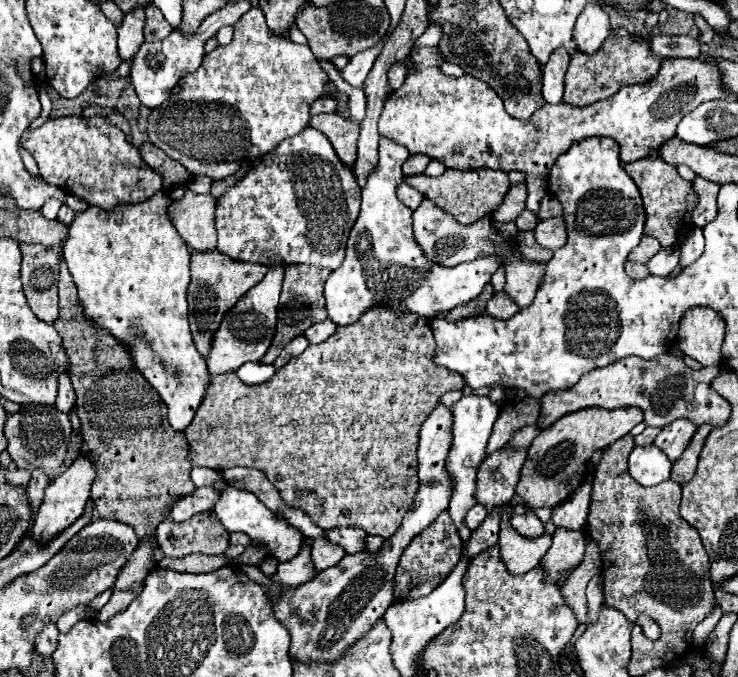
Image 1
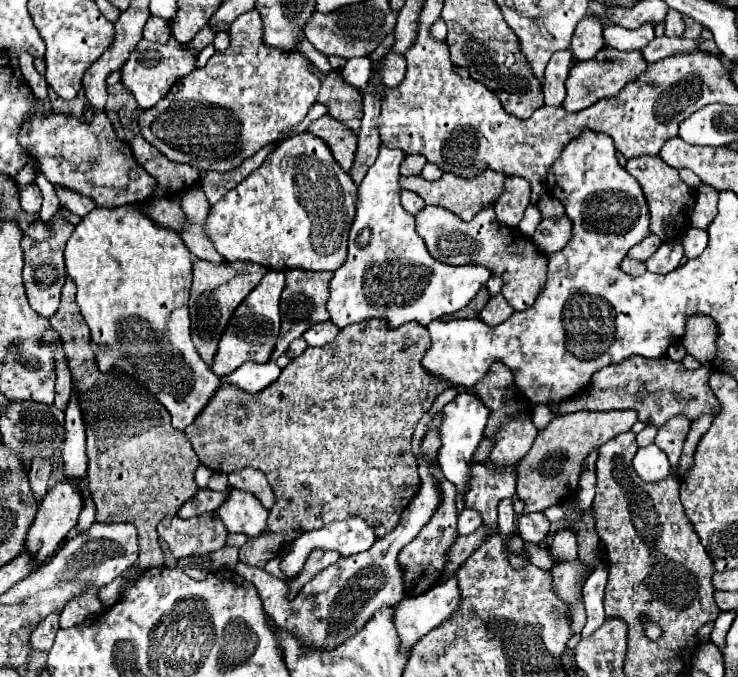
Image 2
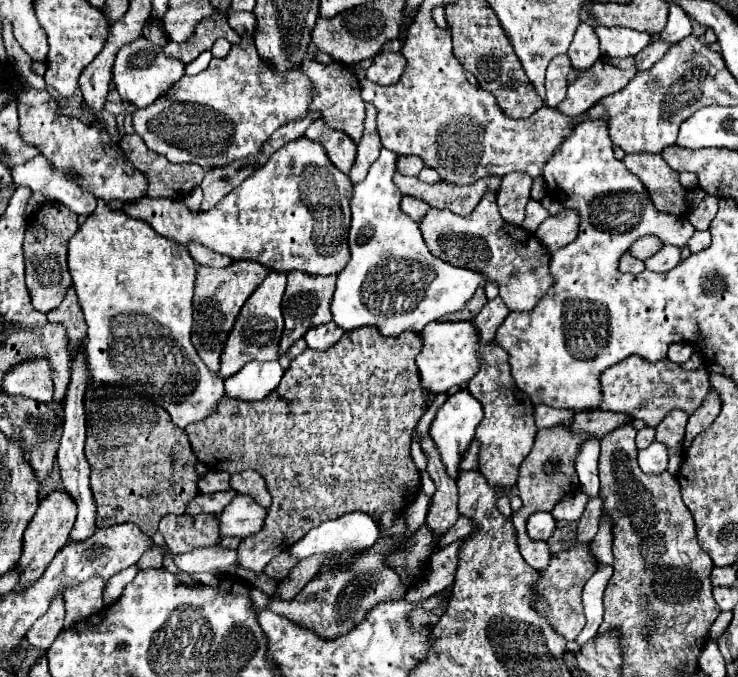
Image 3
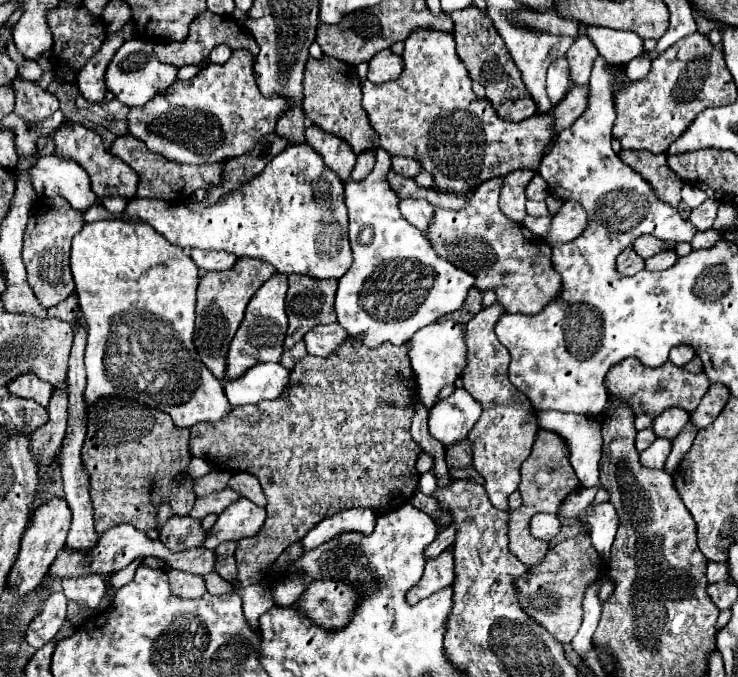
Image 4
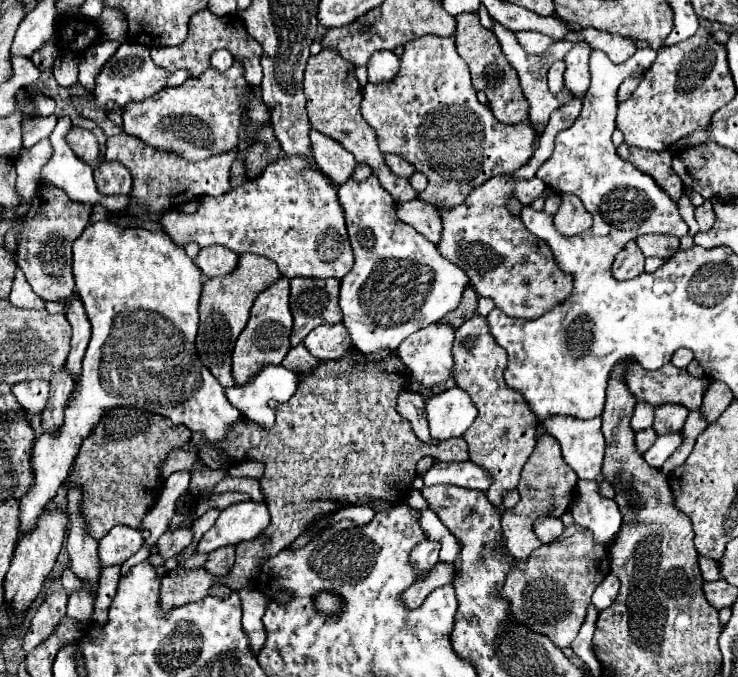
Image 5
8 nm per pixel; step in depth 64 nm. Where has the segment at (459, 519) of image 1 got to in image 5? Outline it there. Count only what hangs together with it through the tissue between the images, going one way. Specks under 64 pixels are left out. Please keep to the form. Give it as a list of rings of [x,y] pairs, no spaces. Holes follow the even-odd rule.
[[[454,386],[426,400],[426,416],[430,436],[436,440],[450,440],[462,436],[472,426],[478,412],[470,396]]]

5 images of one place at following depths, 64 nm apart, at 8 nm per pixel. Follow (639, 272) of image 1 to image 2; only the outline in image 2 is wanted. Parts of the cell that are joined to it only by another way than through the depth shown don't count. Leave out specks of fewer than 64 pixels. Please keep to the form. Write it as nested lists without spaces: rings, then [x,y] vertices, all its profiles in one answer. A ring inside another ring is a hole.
[[[624,258],[620,268],[622,268],[626,274],[630,274],[630,276],[642,276],[642,274],[646,272],[646,264],[644,264],[644,262],[636,262],[636,260],[630,260],[630,258]]]

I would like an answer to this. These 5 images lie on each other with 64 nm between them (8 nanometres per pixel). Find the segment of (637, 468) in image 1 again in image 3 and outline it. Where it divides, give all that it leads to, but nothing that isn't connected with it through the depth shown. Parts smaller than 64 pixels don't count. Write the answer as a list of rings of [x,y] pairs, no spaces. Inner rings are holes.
[[[652,442],[648,448],[638,452],[638,466],[646,474],[660,474],[666,470],[668,450],[660,442]]]

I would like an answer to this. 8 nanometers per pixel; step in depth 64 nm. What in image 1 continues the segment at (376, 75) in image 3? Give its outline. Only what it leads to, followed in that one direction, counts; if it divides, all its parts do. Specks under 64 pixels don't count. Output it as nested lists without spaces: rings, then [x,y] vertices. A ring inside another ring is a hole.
[[[404,62],[394,64],[394,66],[388,70],[388,84],[390,84],[390,88],[392,88],[392,90],[400,88],[400,86],[404,84],[406,76],[408,76],[408,72],[406,72],[406,64],[404,64]]]

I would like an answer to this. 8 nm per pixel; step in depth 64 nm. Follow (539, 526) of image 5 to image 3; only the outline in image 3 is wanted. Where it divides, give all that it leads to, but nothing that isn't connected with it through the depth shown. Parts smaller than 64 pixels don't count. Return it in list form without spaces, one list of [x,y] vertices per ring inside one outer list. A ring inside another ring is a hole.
[[[538,512],[538,514],[532,514],[528,518],[528,524],[526,524],[526,532],[532,540],[548,540],[552,530],[556,528],[556,522],[554,518],[550,516],[550,512]]]

